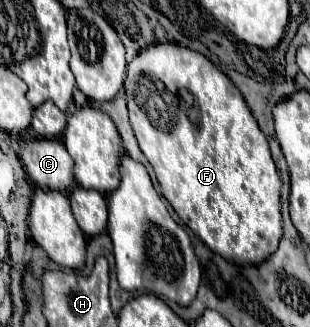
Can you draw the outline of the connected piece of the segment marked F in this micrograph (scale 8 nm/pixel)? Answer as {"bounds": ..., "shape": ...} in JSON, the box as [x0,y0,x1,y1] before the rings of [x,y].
{"bounds":[125,43,281,263],"shape":[[[159,43],[149,45],[145,51],[141,51],[129,65],[127,65],[127,79],[125,79],[125,91],[127,91],[127,107],[129,107],[129,121],[133,127],[133,133],[137,137],[139,149],[151,163],[157,181],[161,185],[163,197],[169,201],[169,205],[175,209],[175,213],[183,219],[183,223],[217,255],[223,259],[229,259],[231,263],[263,263],[277,251],[279,239],[281,239],[281,211],[279,211],[279,191],[281,191],[281,177],[275,167],[275,161],[269,151],[267,137],[261,133],[255,117],[251,115],[243,95],[235,87],[235,83],[221,73],[207,57],[203,57],[197,51],[191,51],[187,47],[179,47],[173,43]]]}

